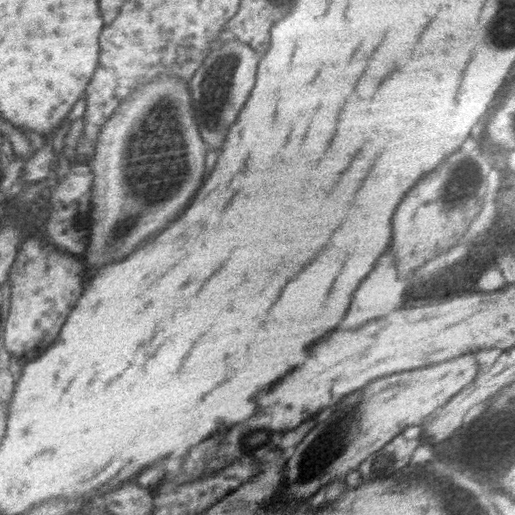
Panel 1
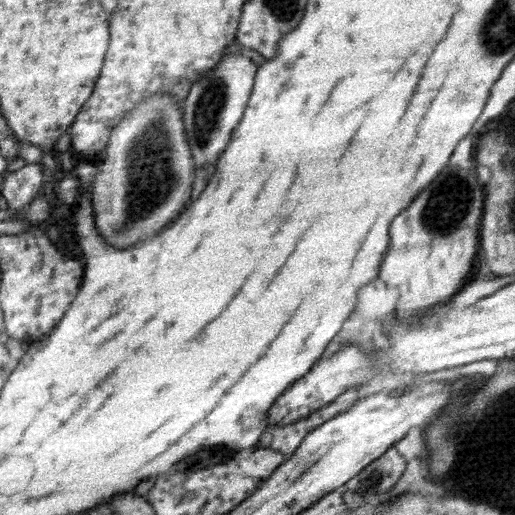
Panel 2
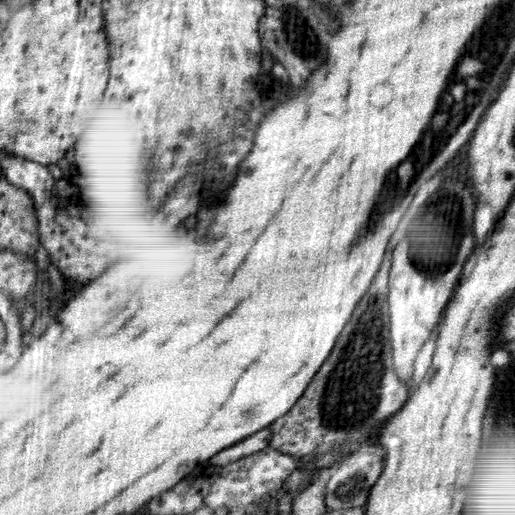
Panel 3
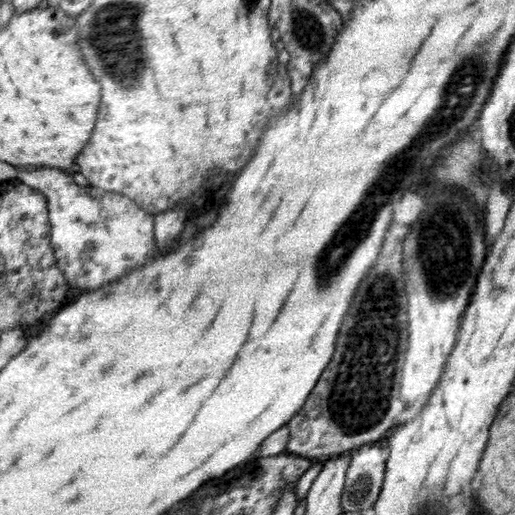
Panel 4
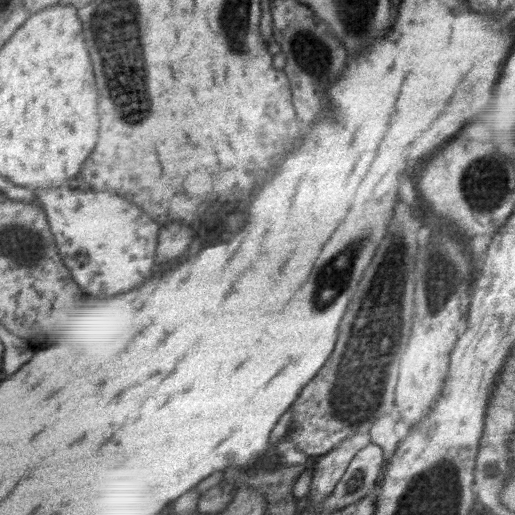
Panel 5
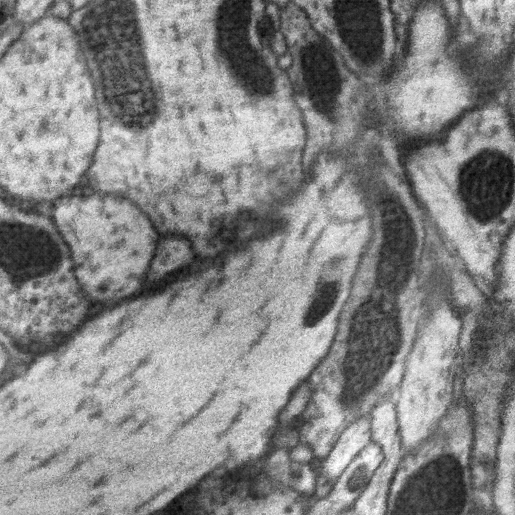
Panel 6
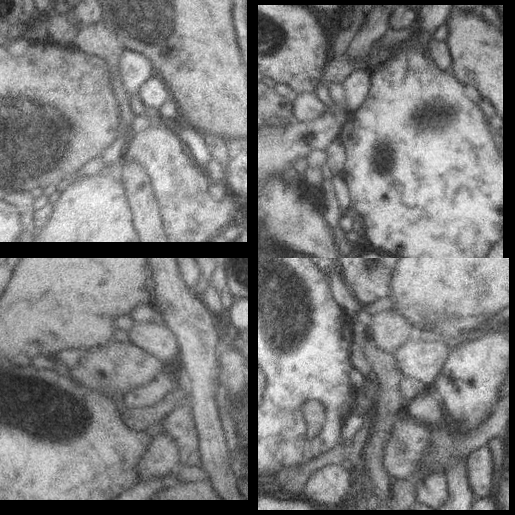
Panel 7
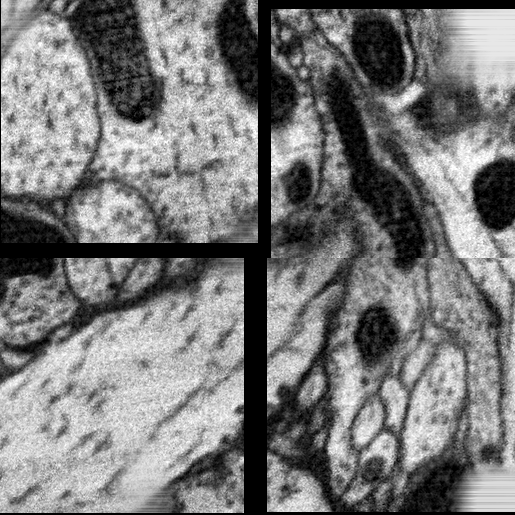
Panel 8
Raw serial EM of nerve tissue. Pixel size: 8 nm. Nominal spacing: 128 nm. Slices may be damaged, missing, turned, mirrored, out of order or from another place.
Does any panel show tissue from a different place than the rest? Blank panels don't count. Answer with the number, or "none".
7

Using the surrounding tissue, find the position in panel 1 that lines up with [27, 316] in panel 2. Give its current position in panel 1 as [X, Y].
[29, 323]

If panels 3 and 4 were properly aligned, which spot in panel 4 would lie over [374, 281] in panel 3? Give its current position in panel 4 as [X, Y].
[375, 278]

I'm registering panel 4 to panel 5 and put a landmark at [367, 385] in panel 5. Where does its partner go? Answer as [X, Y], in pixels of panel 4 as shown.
[370, 390]

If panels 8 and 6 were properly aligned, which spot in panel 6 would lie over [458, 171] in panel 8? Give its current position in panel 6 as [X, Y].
[445, 163]

